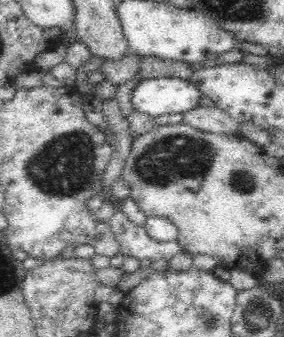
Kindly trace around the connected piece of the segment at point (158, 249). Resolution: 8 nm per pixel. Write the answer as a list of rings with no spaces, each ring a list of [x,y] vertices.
[[[120,208],[108,223],[124,257],[132,257],[140,262],[144,260],[149,260],[151,263],[157,260],[169,262],[176,255],[183,253],[176,240],[168,243],[153,241],[147,235],[145,227],[138,227],[132,223]]]

